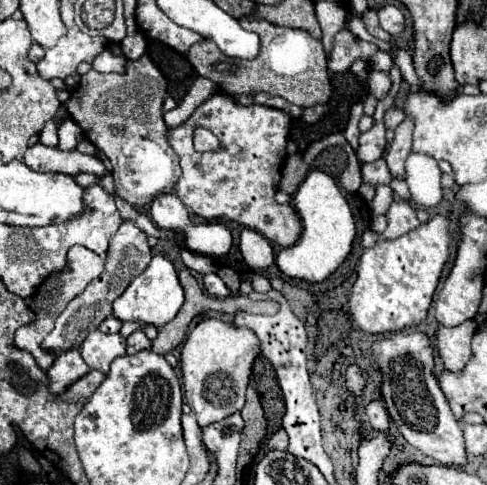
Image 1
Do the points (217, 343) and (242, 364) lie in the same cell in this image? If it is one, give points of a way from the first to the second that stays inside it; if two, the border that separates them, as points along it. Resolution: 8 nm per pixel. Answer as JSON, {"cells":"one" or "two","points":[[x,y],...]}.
{"cells":"one","points":[[243,357]]}

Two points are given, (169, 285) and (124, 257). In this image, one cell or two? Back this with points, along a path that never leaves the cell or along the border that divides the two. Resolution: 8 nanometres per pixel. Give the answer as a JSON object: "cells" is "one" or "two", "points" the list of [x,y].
{"cells":"two","points":[[113,314],[114,301],[148,267],[153,254]]}

